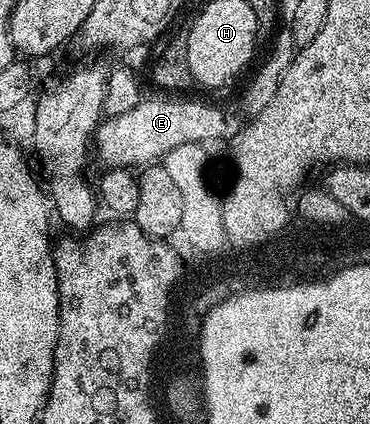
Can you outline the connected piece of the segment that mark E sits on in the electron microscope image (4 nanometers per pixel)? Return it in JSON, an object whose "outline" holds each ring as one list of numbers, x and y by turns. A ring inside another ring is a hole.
{"outline":[[187,97,144,98,129,113,104,118,95,129,94,146,99,151,99,159,104,168,126,167,139,169,144,165,162,160,171,149,190,143,202,144,205,139,223,139,234,136,237,123,227,119,219,107,211,103,202,103,199,99],[227,135,227,136,226,136]]}

